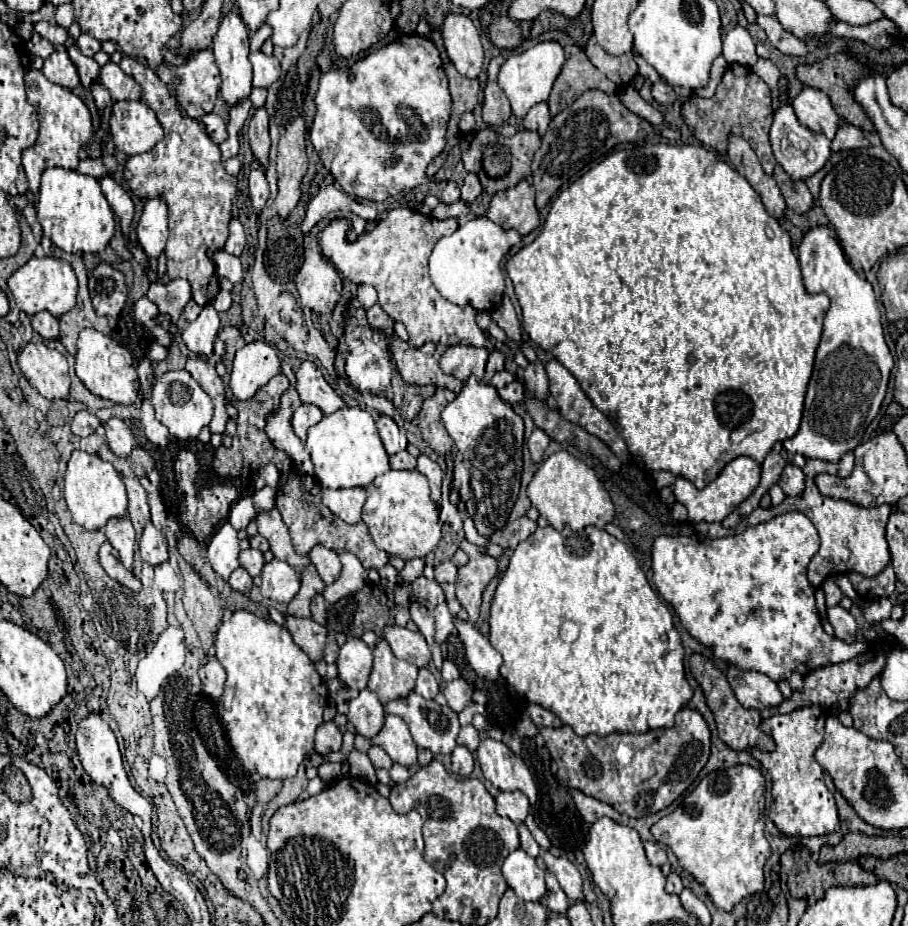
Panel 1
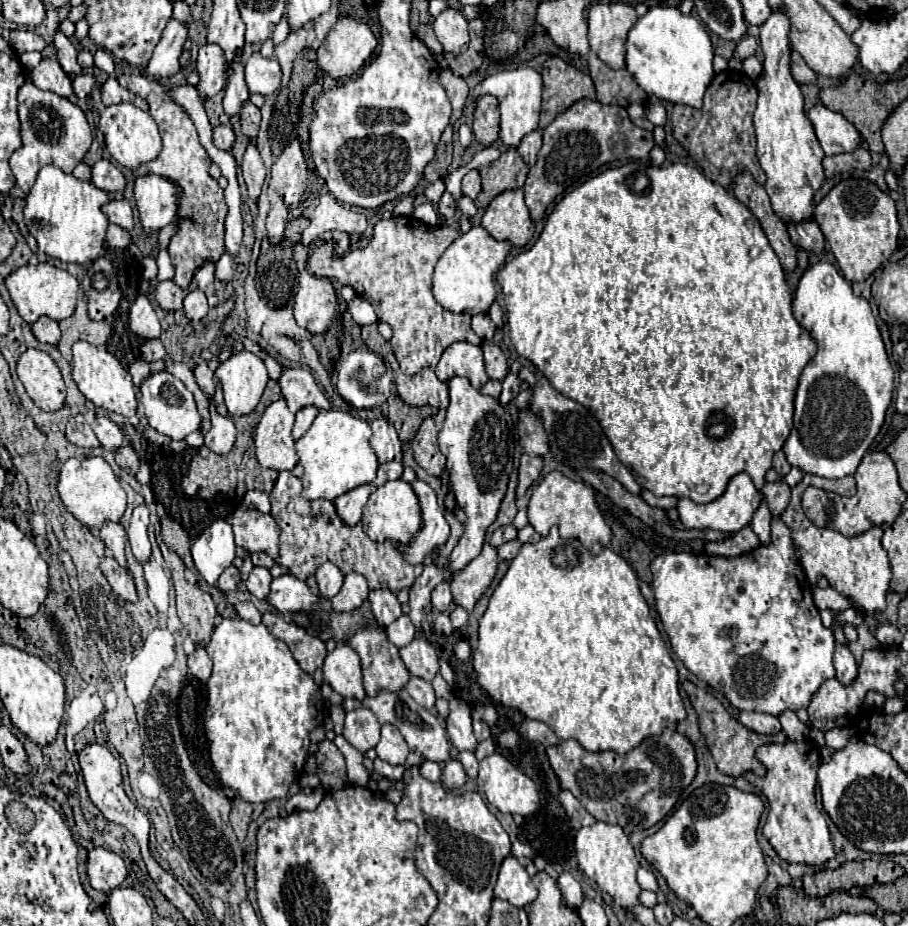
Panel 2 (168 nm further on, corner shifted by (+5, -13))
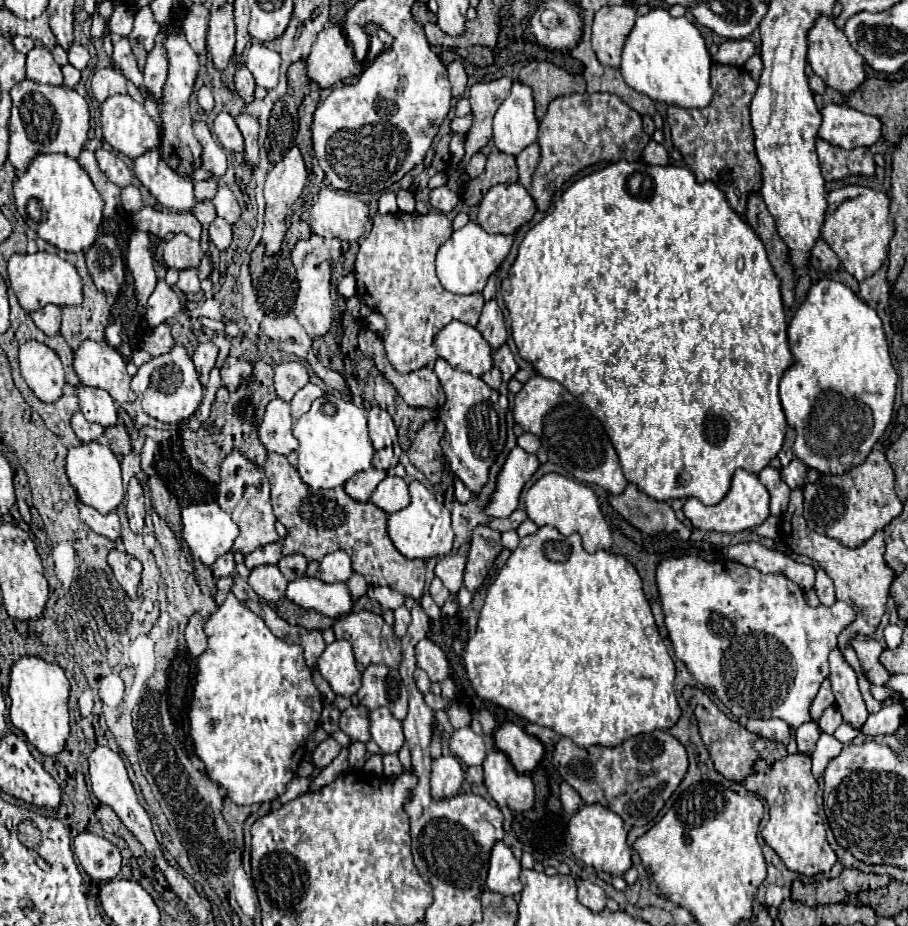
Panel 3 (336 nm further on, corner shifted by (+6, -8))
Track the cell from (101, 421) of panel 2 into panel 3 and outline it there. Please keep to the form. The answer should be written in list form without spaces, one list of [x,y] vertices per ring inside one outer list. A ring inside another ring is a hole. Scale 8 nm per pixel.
[[[77,385],[75,395],[79,399],[79,409],[85,415],[87,421],[101,423],[103,427],[115,425],[117,421],[117,407],[113,397],[97,387],[87,387],[87,385]]]

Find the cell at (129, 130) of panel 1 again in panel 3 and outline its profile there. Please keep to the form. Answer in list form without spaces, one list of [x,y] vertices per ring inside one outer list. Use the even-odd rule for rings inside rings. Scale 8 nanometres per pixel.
[[[111,95],[101,103],[101,127],[103,127],[103,139],[115,151],[119,151],[131,159],[141,157],[141,153],[145,153],[161,143],[157,125],[147,115],[145,107],[137,101],[133,101],[129,95]]]

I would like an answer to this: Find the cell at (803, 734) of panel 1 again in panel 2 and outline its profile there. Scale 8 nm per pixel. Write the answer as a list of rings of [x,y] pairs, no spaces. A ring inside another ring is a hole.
[[[812,740],[762,744],[756,750],[756,758],[768,768],[766,776],[760,778],[754,772],[746,772],[744,778],[750,780],[768,798],[770,814],[762,834],[774,846],[776,854],[786,862],[802,862],[812,866],[834,858],[834,846],[826,818],[816,806],[816,772],[820,766],[818,746]]]

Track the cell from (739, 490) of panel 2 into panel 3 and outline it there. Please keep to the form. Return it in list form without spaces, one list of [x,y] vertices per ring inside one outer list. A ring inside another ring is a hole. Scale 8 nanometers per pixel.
[[[737,469],[735,475],[733,475],[731,489],[721,503],[707,507],[697,499],[687,499],[685,505],[683,505],[683,513],[693,523],[695,529],[723,531],[723,533],[755,529],[769,517],[769,491],[765,489],[765,485],[761,485],[761,481],[757,479],[755,473],[749,473],[745,469]]]

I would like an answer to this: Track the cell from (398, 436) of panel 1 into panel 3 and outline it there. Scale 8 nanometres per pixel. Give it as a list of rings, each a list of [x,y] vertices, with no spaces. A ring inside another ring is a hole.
[[[373,405],[369,409],[367,425],[369,425],[369,439],[371,439],[375,449],[387,447],[397,439],[397,429],[393,425],[391,415],[385,409],[377,407],[377,405]]]

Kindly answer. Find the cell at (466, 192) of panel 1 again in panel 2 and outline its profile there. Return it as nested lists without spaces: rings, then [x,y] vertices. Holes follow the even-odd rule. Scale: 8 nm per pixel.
[[[470,170],[462,178],[462,194],[472,198],[472,200],[476,200],[478,192],[480,192],[480,174],[478,174],[478,170]]]

